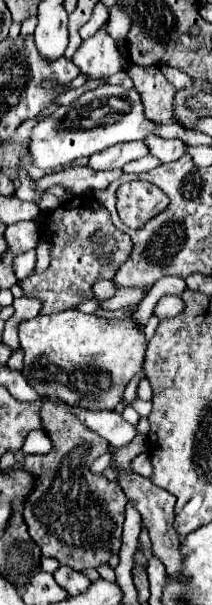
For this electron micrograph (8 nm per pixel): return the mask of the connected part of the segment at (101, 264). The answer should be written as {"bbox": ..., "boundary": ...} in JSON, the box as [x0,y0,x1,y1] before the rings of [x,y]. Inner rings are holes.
{"bbox":[20,197,132,315],"boundary":[[[72,197],[62,207],[44,211],[40,219],[40,233],[52,243],[50,265],[44,273],[22,279],[20,287],[24,295],[42,301],[42,315],[74,309],[82,301],[92,299],[94,281],[112,279],[132,251],[132,241],[118,229],[114,231],[110,213],[94,197]]]}

